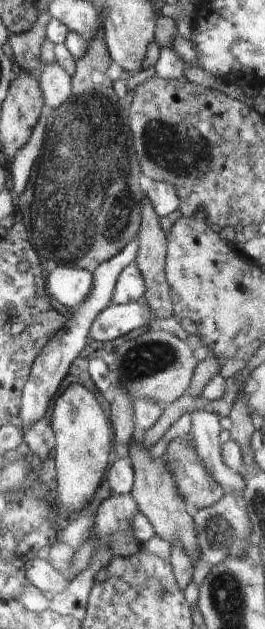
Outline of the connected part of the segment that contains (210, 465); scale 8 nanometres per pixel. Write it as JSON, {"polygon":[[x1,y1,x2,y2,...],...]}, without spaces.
{"polygon":[[194,410,190,414,190,432,194,435,195,450,200,460,222,489,230,488,238,498,241,498,244,493,244,478,228,468,220,456,220,417,202,410]]}

